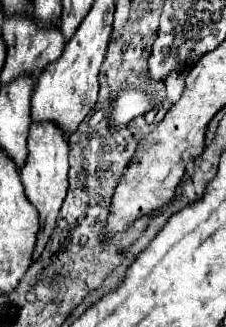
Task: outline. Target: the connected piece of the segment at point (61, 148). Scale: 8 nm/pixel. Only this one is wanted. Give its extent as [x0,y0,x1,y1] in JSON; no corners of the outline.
[21,124,69,262]

